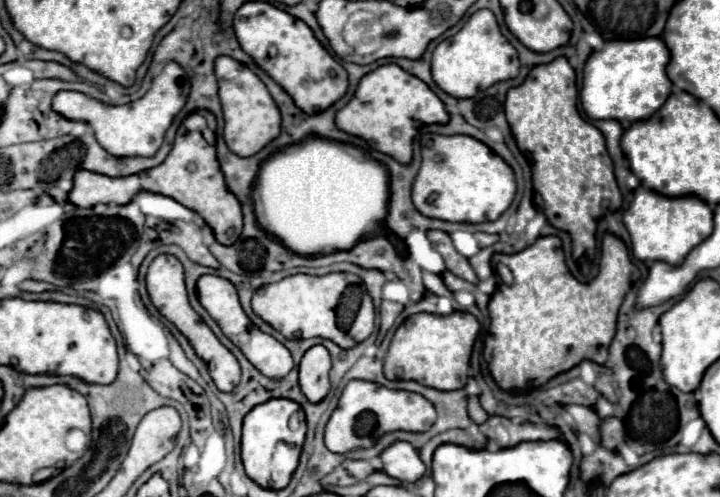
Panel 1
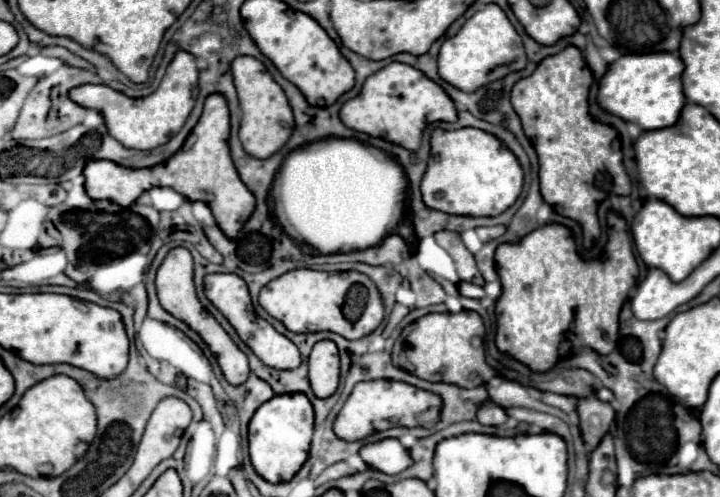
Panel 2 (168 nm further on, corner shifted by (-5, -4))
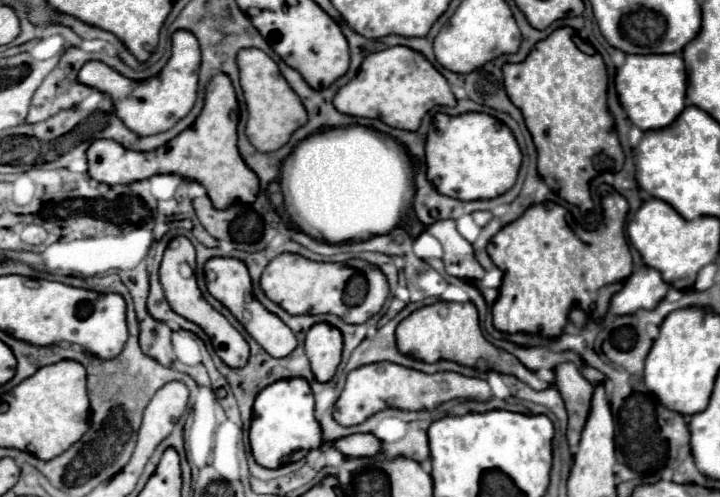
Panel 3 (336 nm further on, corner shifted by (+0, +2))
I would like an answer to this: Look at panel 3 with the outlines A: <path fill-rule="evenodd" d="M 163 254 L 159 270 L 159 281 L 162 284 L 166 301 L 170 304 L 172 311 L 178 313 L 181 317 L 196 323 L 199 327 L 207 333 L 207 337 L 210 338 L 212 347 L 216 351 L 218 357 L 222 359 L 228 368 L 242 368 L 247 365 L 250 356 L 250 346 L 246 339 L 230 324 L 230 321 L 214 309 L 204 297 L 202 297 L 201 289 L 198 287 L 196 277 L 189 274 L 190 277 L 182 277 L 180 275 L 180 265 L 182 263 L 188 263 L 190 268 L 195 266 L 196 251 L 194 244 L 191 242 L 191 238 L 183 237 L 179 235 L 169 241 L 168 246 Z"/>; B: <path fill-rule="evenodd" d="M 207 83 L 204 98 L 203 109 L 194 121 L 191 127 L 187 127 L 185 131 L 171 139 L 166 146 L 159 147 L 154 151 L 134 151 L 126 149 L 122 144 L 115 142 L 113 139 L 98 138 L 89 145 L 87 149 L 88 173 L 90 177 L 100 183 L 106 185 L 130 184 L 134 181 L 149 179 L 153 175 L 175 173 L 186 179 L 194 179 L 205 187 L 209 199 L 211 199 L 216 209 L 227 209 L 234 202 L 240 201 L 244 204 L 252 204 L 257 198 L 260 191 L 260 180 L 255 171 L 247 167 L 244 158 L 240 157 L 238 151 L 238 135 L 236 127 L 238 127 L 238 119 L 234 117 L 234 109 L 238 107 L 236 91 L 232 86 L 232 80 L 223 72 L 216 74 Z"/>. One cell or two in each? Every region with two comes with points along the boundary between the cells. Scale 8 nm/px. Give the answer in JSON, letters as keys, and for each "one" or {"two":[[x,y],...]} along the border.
{"A":"one","B":"one"}

